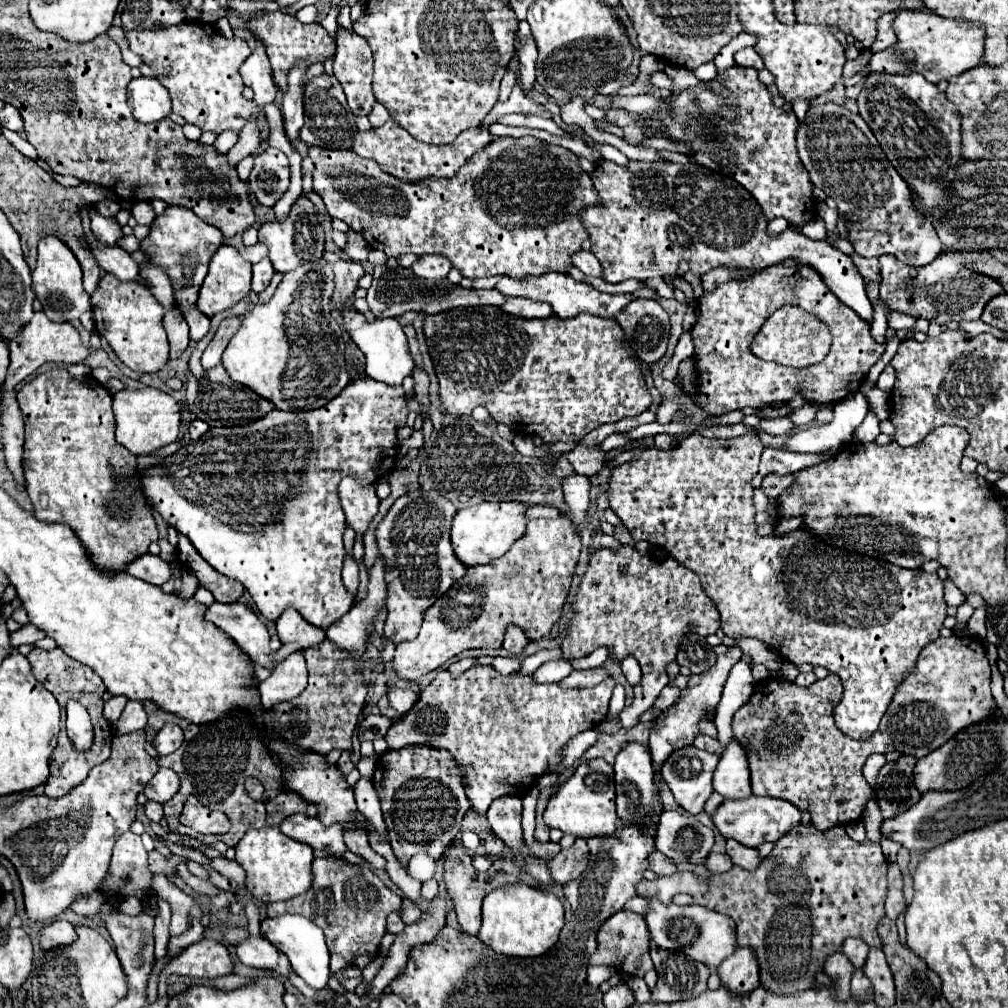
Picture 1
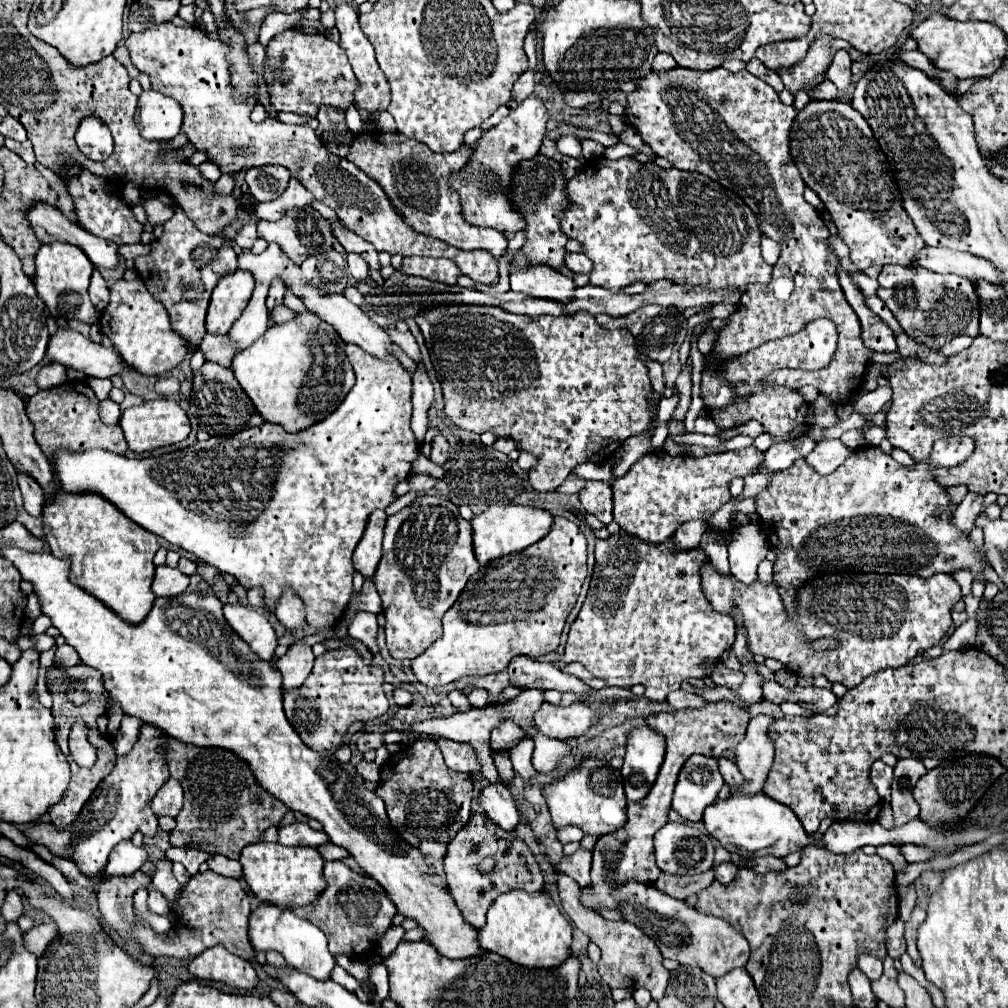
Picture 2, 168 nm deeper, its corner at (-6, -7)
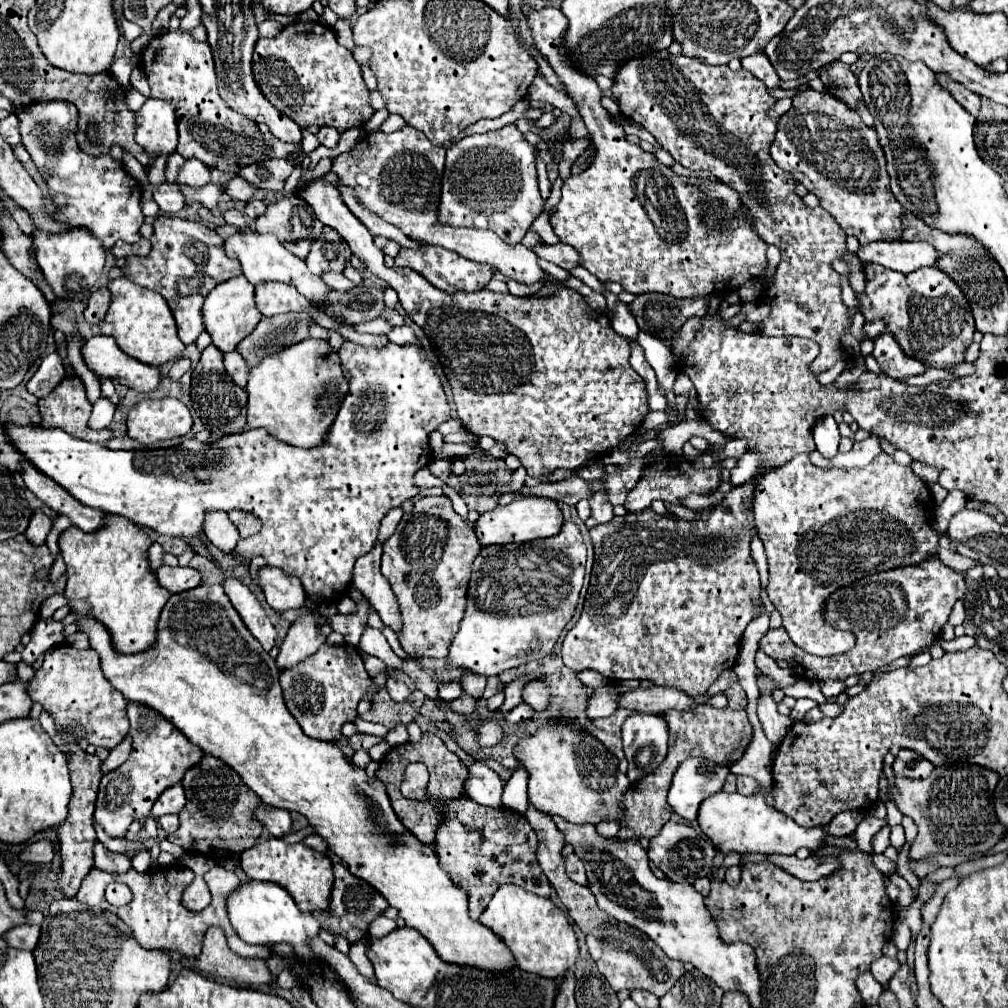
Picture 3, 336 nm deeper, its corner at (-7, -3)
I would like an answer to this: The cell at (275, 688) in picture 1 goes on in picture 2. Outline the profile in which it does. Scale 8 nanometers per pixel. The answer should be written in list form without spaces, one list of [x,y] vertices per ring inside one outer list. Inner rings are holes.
[[[302,640],[294,642],[288,648],[288,652],[276,660],[276,668],[284,676],[284,690],[300,688],[302,682],[312,672],[312,664],[314,664],[312,648],[308,644],[304,644]]]

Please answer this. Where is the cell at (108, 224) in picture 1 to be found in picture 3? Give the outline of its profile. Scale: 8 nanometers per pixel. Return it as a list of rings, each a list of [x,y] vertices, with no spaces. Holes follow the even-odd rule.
[[[39,102],[31,108],[25,108],[23,112],[15,112],[19,116],[19,130],[21,130],[21,144],[27,148],[31,154],[35,166],[39,168],[41,176],[49,184],[53,202],[57,206],[55,210],[55,220],[67,222],[73,228],[87,228],[101,244],[105,250],[111,250],[117,240],[123,242],[137,242],[141,238],[139,228],[145,220],[139,202],[141,202],[141,184],[131,178],[119,162],[115,162],[111,156],[87,156],[81,152],[75,140],[75,126],[77,126],[77,108],[69,102]]]

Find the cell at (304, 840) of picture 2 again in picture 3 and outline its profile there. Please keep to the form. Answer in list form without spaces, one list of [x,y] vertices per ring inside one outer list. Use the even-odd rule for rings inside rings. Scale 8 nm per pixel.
[[[259,808],[259,812],[255,814],[259,816],[259,820],[263,820],[263,826],[277,838],[285,836],[291,832],[291,816],[287,810],[281,808]]]

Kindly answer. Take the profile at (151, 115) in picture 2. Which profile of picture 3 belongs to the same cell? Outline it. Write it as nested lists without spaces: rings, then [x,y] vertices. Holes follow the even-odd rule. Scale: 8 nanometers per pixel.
[[[147,98],[137,110],[137,134],[135,140],[145,152],[169,154],[177,146],[177,116],[175,106],[167,100]]]

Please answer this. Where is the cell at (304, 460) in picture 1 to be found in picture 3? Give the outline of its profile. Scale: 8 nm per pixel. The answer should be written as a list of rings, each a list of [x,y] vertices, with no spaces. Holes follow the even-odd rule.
[[[345,340],[339,348],[339,356],[341,356],[341,364],[343,364],[343,372],[349,378],[349,392],[341,404],[341,410],[335,418],[335,422],[331,424],[331,428],[327,430],[327,438],[323,440],[321,446],[315,448],[295,448],[291,444],[285,444],[281,440],[277,440],[275,436],[271,436],[265,428],[253,428],[241,434],[229,434],[229,436],[221,436],[215,442],[199,442],[189,438],[187,444],[179,444],[179,446],[171,446],[171,448],[153,448],[153,450],[109,450],[107,446],[99,446],[95,442],[87,442],[81,438],[75,438],[63,430],[43,430],[39,426],[33,428],[15,428],[11,430],[11,434],[15,436],[15,446],[19,448],[19,452],[23,452],[23,456],[27,456],[27,460],[31,460],[31,464],[35,464],[41,472],[45,472],[49,478],[53,478],[57,484],[61,484],[73,498],[77,498],[81,504],[87,504],[91,508],[99,508],[103,512],[109,514],[119,514],[129,518],[131,522],[139,524],[139,526],[147,526],[153,528],[159,534],[171,536],[171,538],[179,538],[179,540],[201,540],[201,532],[203,532],[203,524],[205,524],[205,514],[211,510],[221,510],[221,512],[229,512],[229,510],[243,510],[243,512],[251,512],[253,516],[257,516],[263,522],[263,528],[259,534],[239,540],[235,546],[235,562],[249,566],[249,562],[255,556],[263,556],[267,560],[269,568],[281,568],[287,574],[295,574],[301,578],[303,582],[303,590],[307,596],[319,596],[321,604],[337,604],[351,586],[351,578],[353,578],[353,564],[359,556],[363,556],[365,552],[369,552],[369,548],[373,548],[375,540],[377,540],[377,532],[379,532],[379,522],[381,518],[395,506],[401,506],[405,500],[413,498],[415,494],[419,494],[419,488],[413,484],[413,474],[423,468],[429,460],[431,460],[431,450],[429,450],[429,434],[445,420],[449,420],[449,404],[443,392],[443,386],[435,374],[435,368],[431,364],[431,360],[427,358],[425,350],[421,346],[397,346],[397,344],[387,344],[383,348],[367,348],[367,346],[357,346],[349,340]]]

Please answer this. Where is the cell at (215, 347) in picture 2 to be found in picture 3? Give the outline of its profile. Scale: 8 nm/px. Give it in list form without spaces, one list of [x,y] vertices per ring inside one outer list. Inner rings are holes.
[[[237,350],[225,352],[223,354],[223,364],[225,364],[227,374],[235,380],[235,384],[245,388],[245,384],[247,384],[247,364],[245,364],[243,356]]]

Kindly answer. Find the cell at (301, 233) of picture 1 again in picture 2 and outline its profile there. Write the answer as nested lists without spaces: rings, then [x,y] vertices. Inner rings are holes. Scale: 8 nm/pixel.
[[[306,206],[306,208],[298,208],[298,210],[292,210],[290,214],[284,214],[280,220],[276,222],[258,222],[258,236],[264,238],[266,242],[276,242],[280,244],[280,248],[288,254],[290,260],[294,260],[296,264],[302,264],[310,254],[316,254],[316,252],[324,252],[324,250],[330,250],[334,248],[334,234],[330,232],[330,226],[328,222],[312,208],[312,206]]]

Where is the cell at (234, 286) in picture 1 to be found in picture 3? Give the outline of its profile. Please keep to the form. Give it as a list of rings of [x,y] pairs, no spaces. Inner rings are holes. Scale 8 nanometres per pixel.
[[[235,276],[231,280],[225,280],[221,284],[217,284],[209,296],[205,298],[203,304],[203,324],[205,330],[209,332],[213,344],[221,350],[221,352],[231,352],[235,350],[235,346],[253,332],[253,328],[257,326],[257,322],[261,320],[261,314],[255,306],[255,288],[253,284],[247,282],[245,276]]]

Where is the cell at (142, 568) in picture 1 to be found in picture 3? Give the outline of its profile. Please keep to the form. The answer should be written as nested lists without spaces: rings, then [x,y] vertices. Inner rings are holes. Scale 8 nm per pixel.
[[[161,566],[157,568],[157,582],[161,588],[169,590],[171,594],[177,594],[177,592],[183,592],[183,590],[191,590],[195,586],[199,586],[201,582],[201,576],[197,570],[193,568],[181,568],[181,566]]]

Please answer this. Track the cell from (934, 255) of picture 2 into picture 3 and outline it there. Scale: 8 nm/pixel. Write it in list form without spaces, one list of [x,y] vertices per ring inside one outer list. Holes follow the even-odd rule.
[[[925,242],[869,244],[867,248],[859,248],[857,256],[865,262],[881,264],[897,272],[915,272],[917,268],[933,266],[939,260],[939,252]]]

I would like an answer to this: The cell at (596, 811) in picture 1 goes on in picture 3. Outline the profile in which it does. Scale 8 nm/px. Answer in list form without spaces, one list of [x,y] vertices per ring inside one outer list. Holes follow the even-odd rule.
[[[543,726],[535,736],[521,738],[515,756],[529,772],[529,802],[543,814],[559,814],[569,822],[623,820],[621,798],[631,786],[629,778],[619,772],[619,758],[587,732],[571,726]]]

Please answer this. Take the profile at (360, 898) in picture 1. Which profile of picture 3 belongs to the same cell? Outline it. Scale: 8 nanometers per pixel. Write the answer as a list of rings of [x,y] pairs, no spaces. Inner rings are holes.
[[[341,862],[333,864],[333,872],[335,872],[335,884],[333,884],[333,892],[329,898],[329,908],[313,910],[313,916],[321,924],[323,930],[327,930],[333,936],[343,936],[347,942],[353,944],[367,936],[369,924],[375,918],[379,918],[389,908],[389,904],[373,886],[369,886],[365,880],[353,876]]]

